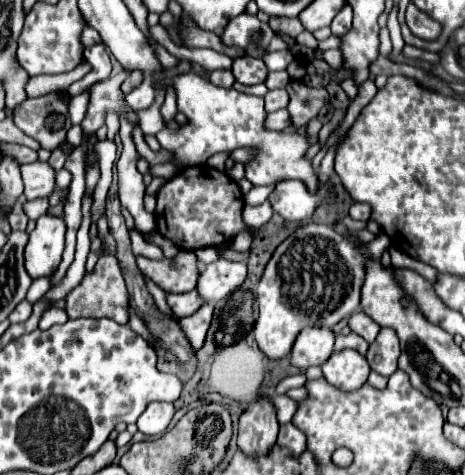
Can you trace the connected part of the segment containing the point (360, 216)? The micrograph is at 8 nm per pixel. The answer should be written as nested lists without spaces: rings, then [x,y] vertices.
[[[354,202],[352,206],[350,206],[350,218],[354,218],[354,220],[368,220],[370,218],[370,208],[368,208],[368,204],[360,204],[360,202]]]

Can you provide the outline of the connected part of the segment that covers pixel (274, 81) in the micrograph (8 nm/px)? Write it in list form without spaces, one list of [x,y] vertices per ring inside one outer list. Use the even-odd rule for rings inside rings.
[[[280,70],[280,72],[268,72],[268,78],[266,78],[266,88],[268,90],[274,90],[274,88],[284,88],[286,84],[290,82],[290,76],[286,70]]]

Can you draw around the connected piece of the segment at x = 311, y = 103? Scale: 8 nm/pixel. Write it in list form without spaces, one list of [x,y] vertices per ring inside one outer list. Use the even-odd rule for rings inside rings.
[[[290,82],[286,86],[290,94],[290,104],[286,106],[290,114],[290,122],[296,130],[300,130],[310,118],[318,116],[318,112],[328,104],[328,92],[320,88],[310,88],[304,82]]]

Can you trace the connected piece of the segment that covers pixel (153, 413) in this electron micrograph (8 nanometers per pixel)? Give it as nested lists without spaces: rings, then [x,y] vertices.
[[[152,402],[138,418],[138,430],[146,436],[162,436],[174,416],[176,408],[170,402]]]

